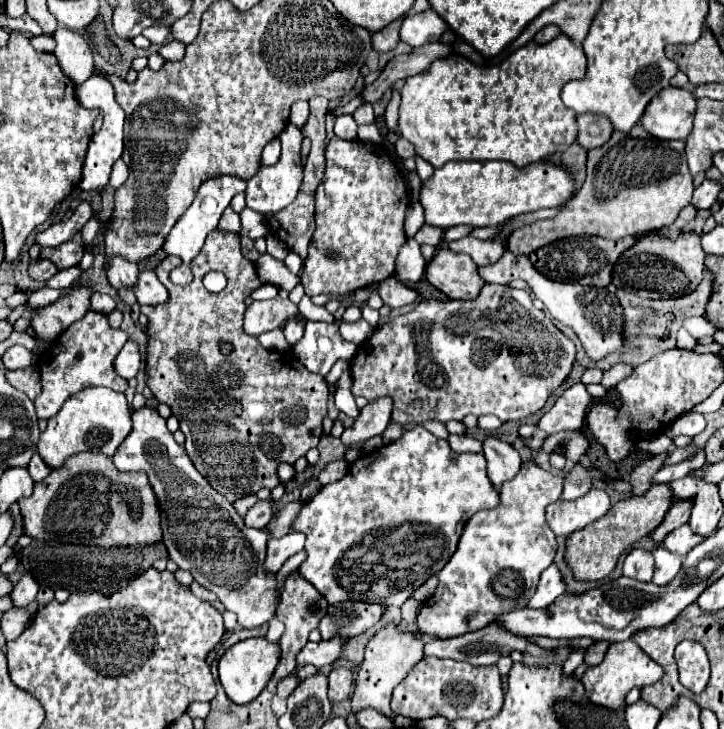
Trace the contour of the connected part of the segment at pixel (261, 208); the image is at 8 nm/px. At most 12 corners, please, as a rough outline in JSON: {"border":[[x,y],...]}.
{"border":[[280,134],[282,154],[248,180],[246,206],[274,214],[302,184],[302,134]]}

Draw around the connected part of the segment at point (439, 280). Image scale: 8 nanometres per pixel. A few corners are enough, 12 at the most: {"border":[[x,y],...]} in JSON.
{"border":[[440,248],[428,282],[448,298],[472,300],[484,280],[468,254]]}

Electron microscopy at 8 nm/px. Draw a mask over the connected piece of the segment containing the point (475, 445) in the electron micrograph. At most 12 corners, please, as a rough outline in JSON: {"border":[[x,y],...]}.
{"border":[[450,436],[454,452],[482,452],[482,442],[466,436]]}

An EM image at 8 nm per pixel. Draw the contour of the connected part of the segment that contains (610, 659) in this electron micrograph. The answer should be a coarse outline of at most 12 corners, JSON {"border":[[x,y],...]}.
{"border":[[632,640],[610,644],[582,676],[586,696],[622,708],[662,668]]}

